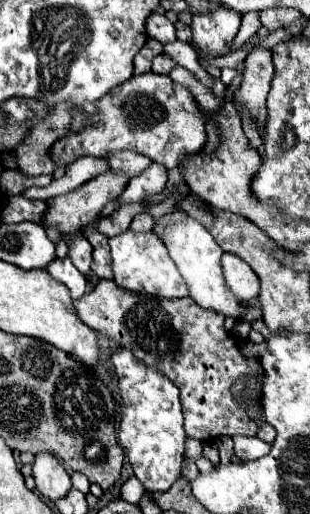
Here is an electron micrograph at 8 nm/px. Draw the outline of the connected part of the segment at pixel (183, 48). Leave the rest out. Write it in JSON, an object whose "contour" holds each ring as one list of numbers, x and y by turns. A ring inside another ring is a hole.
{"contour":[[172,41,172,43,166,43,164,45,164,55,170,55,170,59,174,59,178,65,182,65,184,69,188,69,190,73,196,75,196,79,206,85,208,89,212,89,214,85,214,77,208,75,200,63,198,63,198,55,194,51,194,47,186,41]]}

